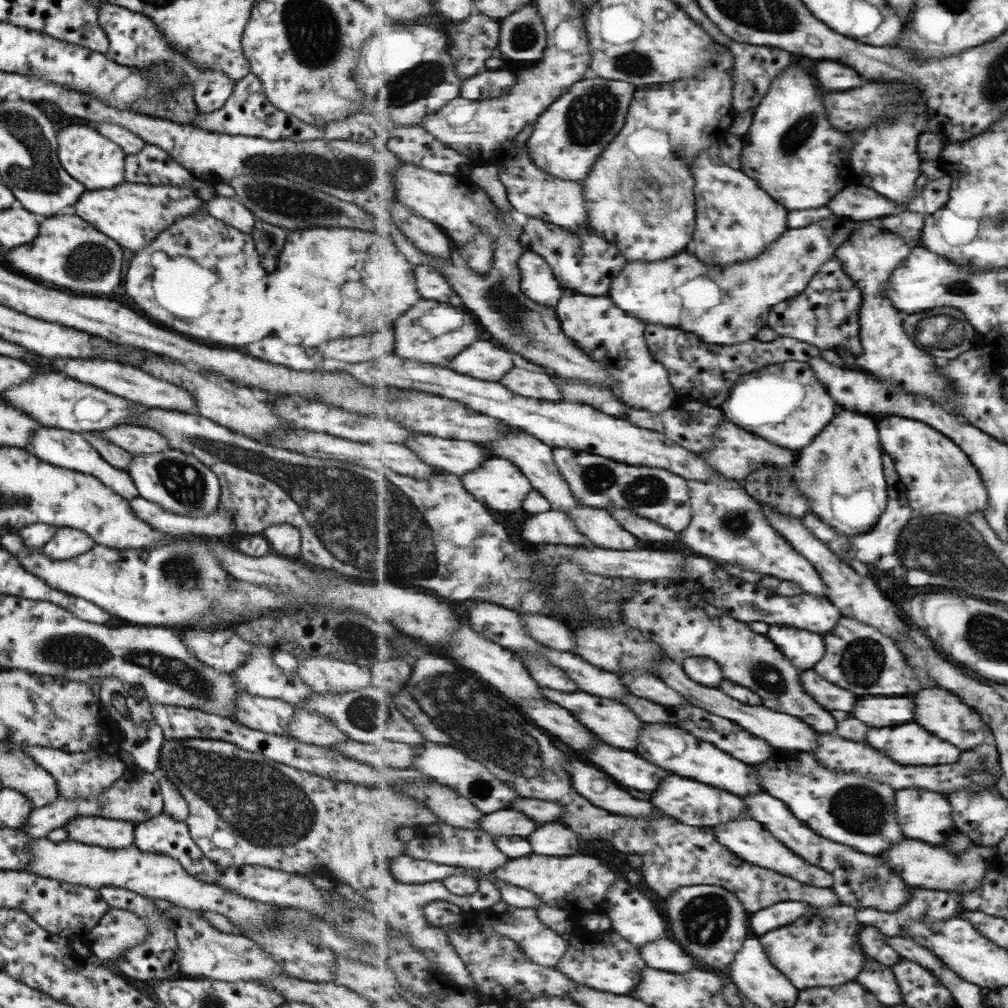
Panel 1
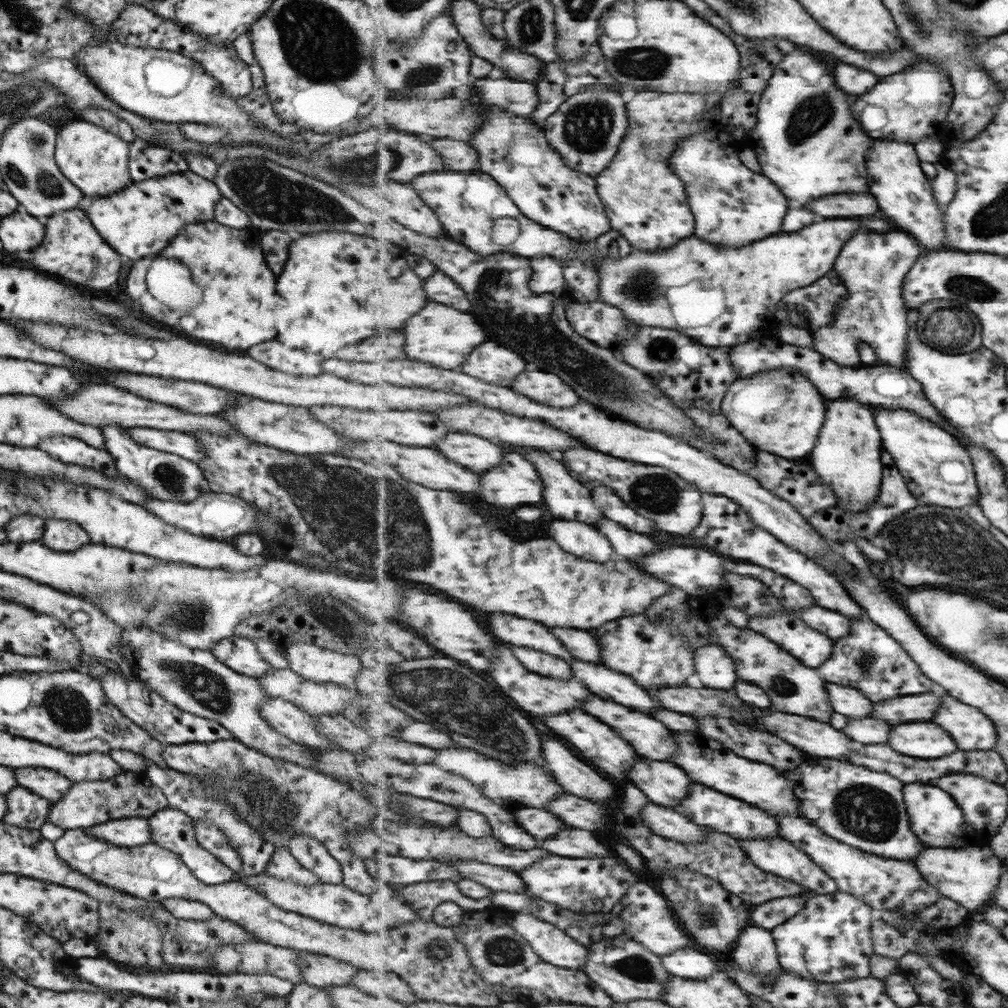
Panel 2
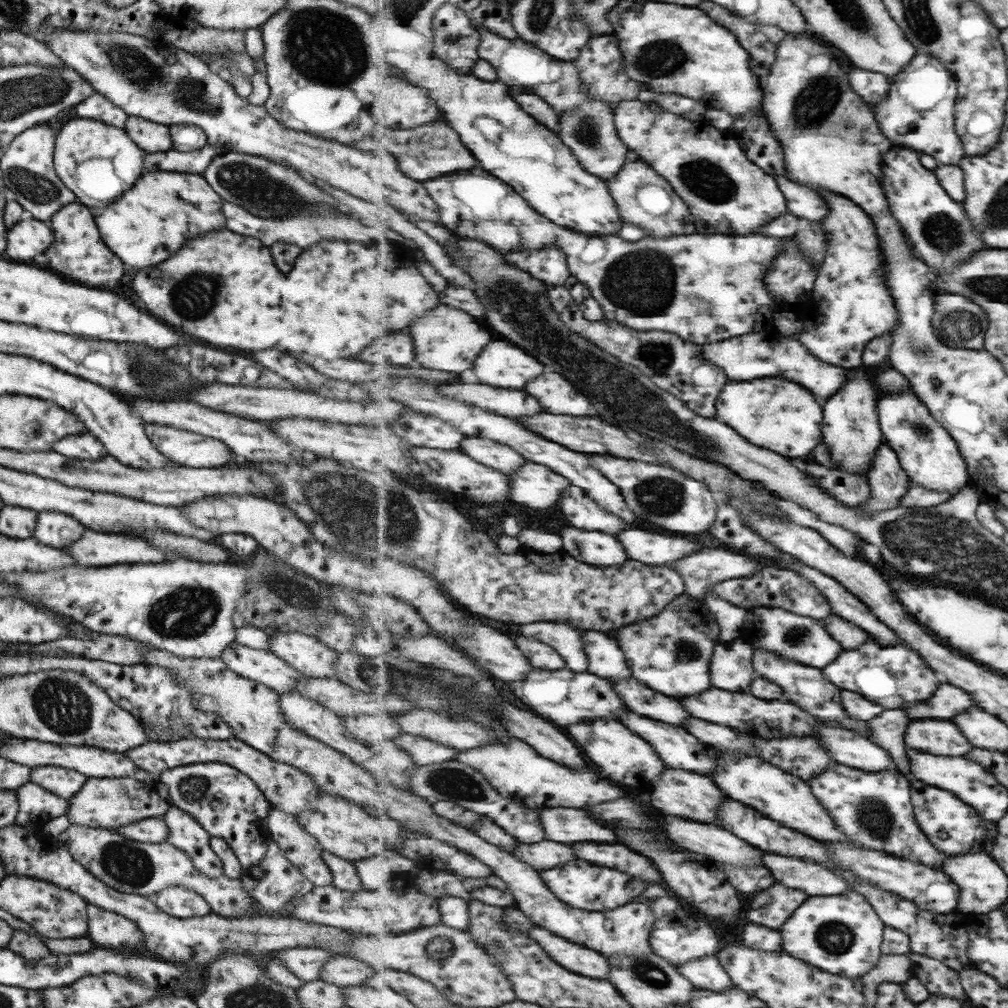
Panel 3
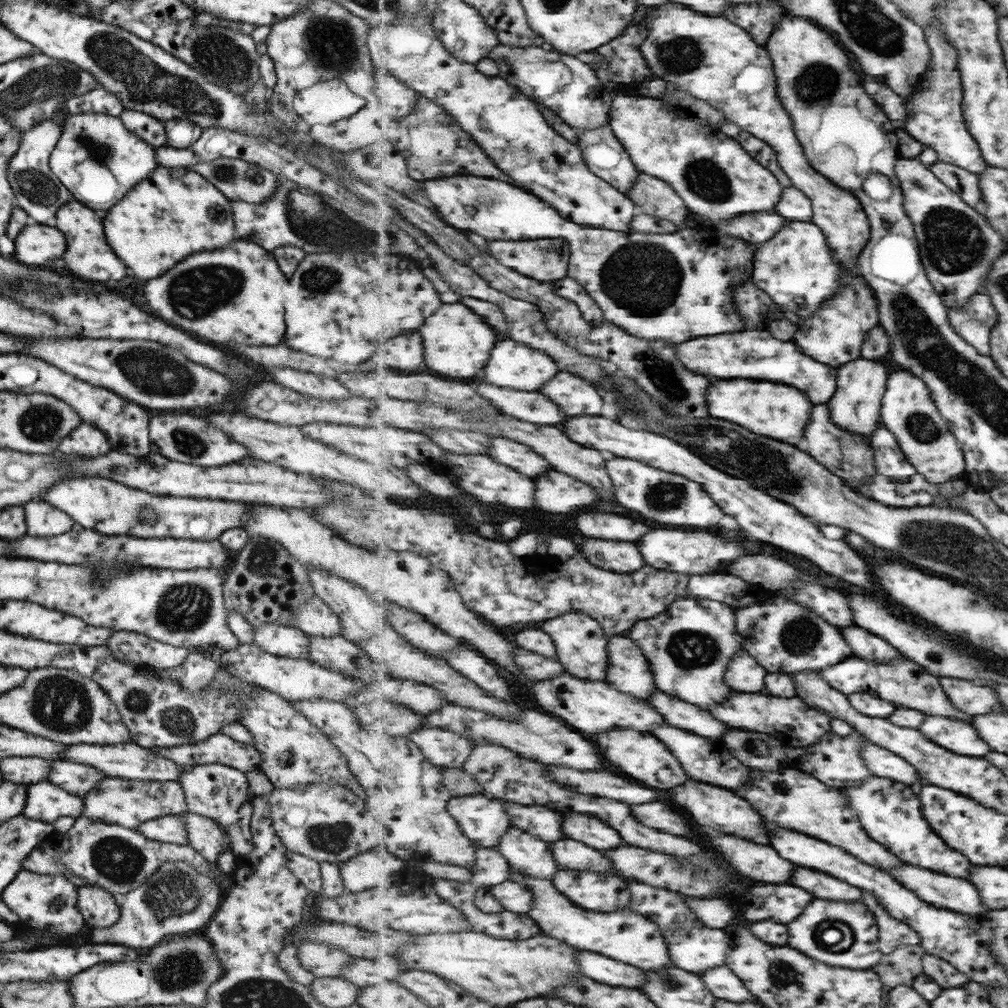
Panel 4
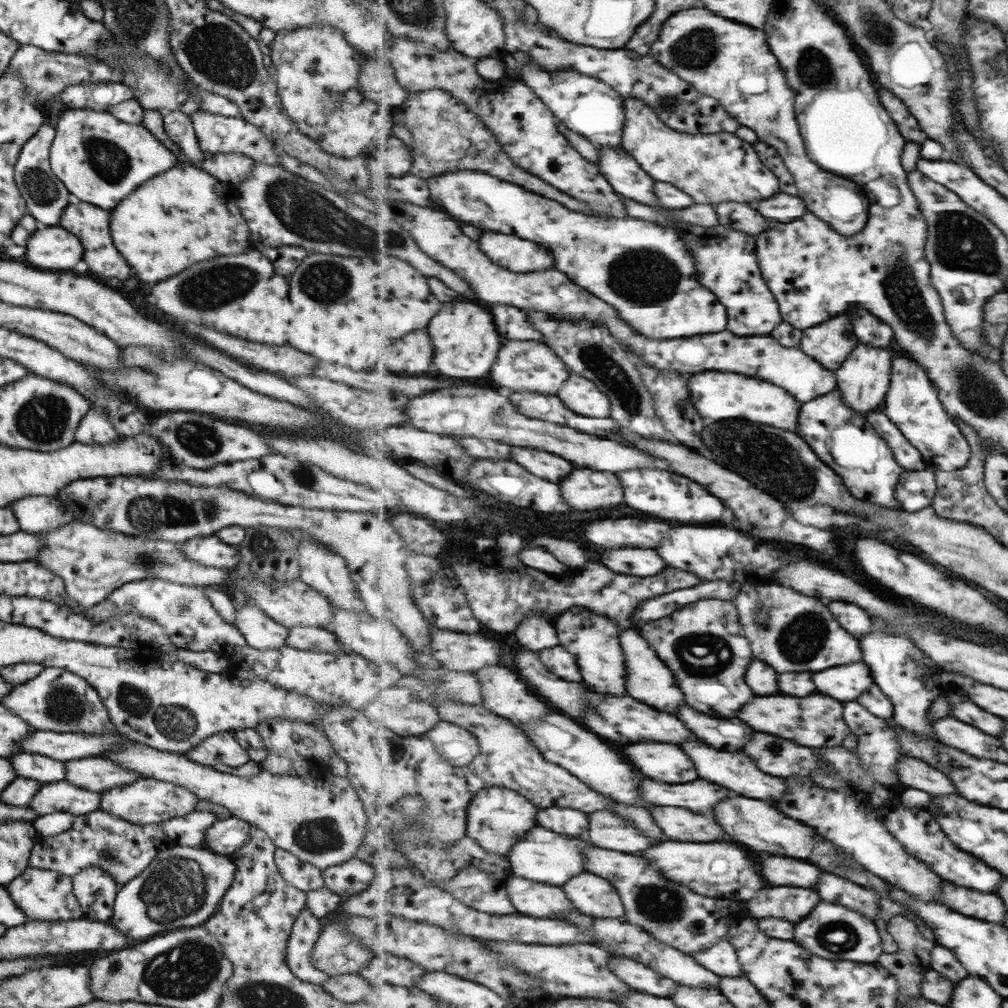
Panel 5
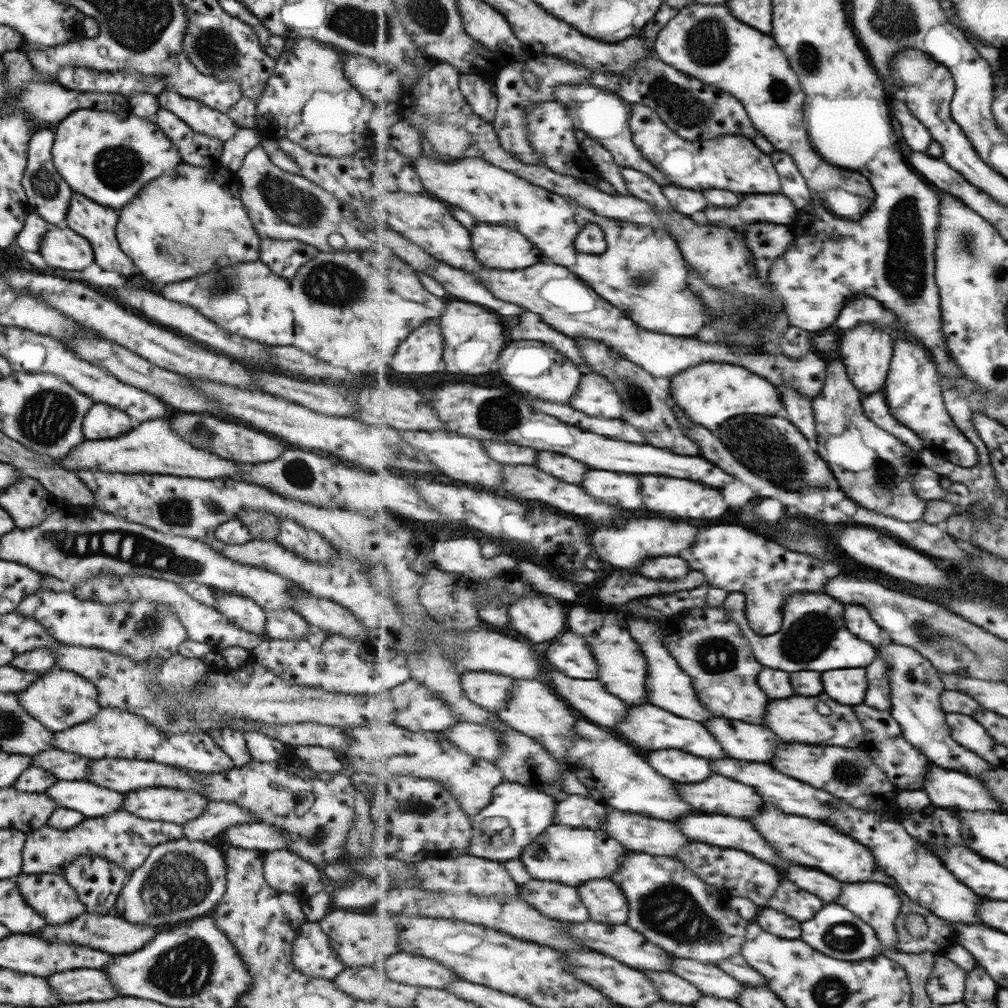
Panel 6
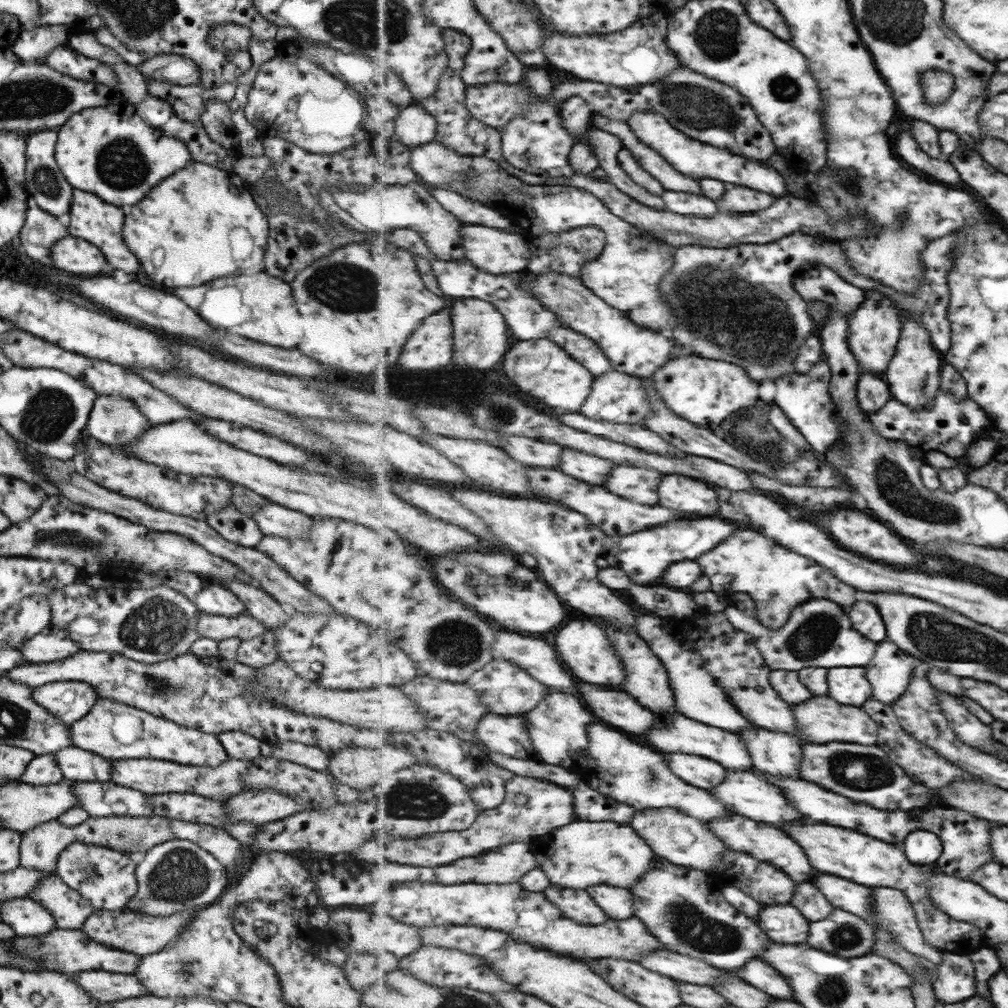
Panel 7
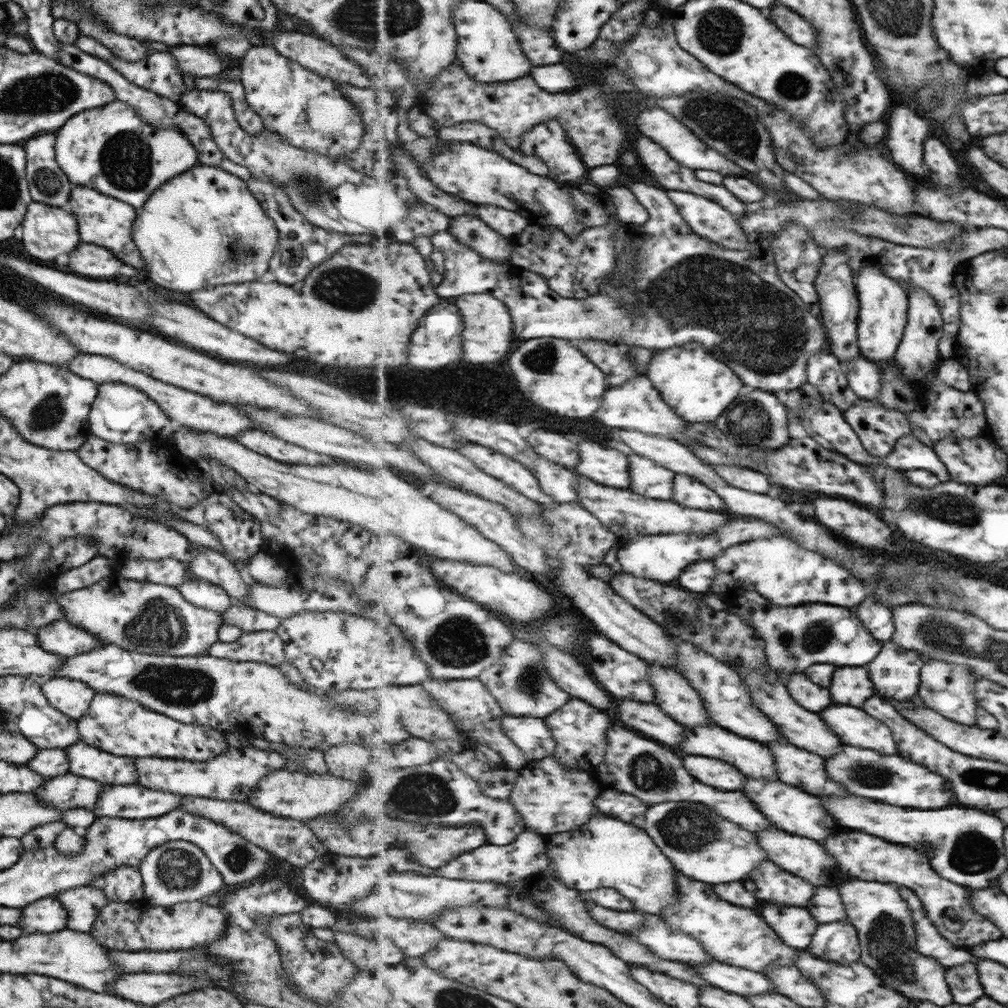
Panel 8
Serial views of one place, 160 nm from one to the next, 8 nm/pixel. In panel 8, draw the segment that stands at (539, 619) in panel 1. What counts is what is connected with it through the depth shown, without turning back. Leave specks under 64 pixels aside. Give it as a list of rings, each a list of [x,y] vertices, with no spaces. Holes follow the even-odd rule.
[[[675,638],[675,644],[677,644],[676,660],[678,660],[680,673],[695,690],[699,691],[715,724],[737,733],[739,736],[749,737],[751,740],[761,741],[765,744],[788,741],[778,726],[763,714],[762,710],[753,706],[750,688],[747,688],[740,673],[733,666],[721,662],[716,656],[709,654],[692,642]]]

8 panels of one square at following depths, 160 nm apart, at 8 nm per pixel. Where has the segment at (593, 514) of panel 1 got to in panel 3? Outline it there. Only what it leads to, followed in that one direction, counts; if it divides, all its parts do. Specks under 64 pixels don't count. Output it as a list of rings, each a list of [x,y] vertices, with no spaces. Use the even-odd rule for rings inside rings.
[[[625,530],[619,534],[619,540],[633,560],[653,566],[673,566],[675,562],[685,560],[689,554],[705,551],[701,550],[703,544],[699,542],[667,534],[653,534],[647,530]]]

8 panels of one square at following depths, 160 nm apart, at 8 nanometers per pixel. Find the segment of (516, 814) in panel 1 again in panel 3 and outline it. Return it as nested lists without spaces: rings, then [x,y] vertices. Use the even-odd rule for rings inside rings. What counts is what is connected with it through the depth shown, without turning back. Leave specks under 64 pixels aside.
[[[546,807],[540,808],[540,821],[544,825],[547,840],[559,843],[587,842],[587,840],[597,843],[615,843],[619,838],[615,828],[595,820],[585,810],[567,807]]]

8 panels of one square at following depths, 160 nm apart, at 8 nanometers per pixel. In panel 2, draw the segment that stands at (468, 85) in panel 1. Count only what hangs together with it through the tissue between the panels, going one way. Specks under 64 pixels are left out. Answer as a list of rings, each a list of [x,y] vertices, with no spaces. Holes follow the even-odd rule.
[[[507,77],[474,79],[472,86],[487,104],[501,106],[515,116],[529,118],[539,102],[537,90],[533,85],[516,83]]]

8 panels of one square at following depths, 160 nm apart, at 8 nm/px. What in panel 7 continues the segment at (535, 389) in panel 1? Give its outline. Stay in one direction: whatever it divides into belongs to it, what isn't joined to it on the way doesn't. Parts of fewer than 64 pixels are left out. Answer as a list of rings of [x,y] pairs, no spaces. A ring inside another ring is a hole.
[[[615,369],[596,376],[593,383],[593,392],[589,400],[583,404],[581,414],[597,420],[609,420],[615,424],[641,424],[643,420],[653,416],[653,407],[648,401],[646,388],[642,384],[642,379]]]

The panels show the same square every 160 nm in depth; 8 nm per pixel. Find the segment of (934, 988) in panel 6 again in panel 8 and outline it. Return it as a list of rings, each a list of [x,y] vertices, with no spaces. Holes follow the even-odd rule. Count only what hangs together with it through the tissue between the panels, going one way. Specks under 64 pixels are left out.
[[[974,962],[955,968],[947,968],[946,977],[952,989],[954,1002],[972,1005],[986,996],[980,972]]]

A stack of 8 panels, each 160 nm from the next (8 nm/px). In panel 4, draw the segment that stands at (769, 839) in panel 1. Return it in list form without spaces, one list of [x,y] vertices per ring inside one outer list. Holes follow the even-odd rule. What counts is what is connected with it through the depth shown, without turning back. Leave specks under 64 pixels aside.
[[[795,868],[795,874],[791,878],[791,884],[797,884],[799,888],[805,888],[807,892],[813,892],[813,896],[817,898],[825,898],[825,900],[863,900],[864,893],[851,886],[845,884],[843,880],[829,876],[825,872],[819,870],[809,870],[809,868]]]

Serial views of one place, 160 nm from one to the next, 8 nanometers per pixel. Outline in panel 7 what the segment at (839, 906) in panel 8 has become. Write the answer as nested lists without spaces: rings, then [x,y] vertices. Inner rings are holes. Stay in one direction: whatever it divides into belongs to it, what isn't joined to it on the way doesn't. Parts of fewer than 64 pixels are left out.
[[[799,884],[797,894],[791,900],[793,906],[801,908],[801,912],[807,916],[807,920],[817,922],[831,916],[837,908],[827,900],[825,894],[819,892],[813,884]]]

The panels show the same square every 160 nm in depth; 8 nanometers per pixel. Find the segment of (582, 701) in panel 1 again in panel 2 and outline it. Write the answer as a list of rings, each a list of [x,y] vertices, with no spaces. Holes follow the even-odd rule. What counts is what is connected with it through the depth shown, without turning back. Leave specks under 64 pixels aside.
[[[591,696],[587,704],[583,704],[583,710],[597,716],[599,720],[605,720],[605,724],[609,724],[615,732],[619,732],[625,740],[629,740],[635,750],[651,760],[669,760],[669,756],[673,756],[673,752],[677,750],[677,744],[671,738],[671,730],[665,728],[665,724],[661,724],[659,720],[643,714],[643,712],[631,712],[631,708],[603,700],[599,696]]]

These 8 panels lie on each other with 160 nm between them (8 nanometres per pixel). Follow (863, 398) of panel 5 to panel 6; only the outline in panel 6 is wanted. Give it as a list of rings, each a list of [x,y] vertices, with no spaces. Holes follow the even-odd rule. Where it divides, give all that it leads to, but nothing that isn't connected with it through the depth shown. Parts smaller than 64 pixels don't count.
[[[862,324],[852,330],[844,330],[841,355],[852,383],[863,396],[880,392],[886,387],[892,368],[894,355],[893,338],[889,336],[889,328],[881,328],[878,324]]]

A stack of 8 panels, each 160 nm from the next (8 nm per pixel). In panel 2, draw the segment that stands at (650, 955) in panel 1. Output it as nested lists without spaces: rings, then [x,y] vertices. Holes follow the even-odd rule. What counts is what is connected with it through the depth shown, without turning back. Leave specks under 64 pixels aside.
[[[685,947],[662,958],[665,969],[679,978],[703,980],[717,972],[713,956],[697,948]]]

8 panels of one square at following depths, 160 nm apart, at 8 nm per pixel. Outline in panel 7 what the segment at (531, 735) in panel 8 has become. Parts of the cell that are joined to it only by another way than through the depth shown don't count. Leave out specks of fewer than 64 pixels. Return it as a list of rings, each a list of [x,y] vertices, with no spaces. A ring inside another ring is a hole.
[[[487,714],[478,724],[476,740],[488,752],[498,752],[523,760],[538,758],[527,721],[521,716]]]

